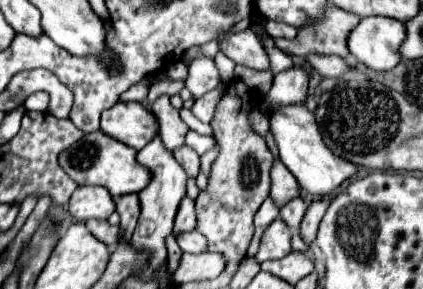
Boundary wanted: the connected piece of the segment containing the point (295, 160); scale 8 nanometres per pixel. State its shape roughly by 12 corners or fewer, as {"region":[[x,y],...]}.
{"region":[[303,104],[271,110],[281,162],[309,194],[357,172],[319,136]]}

